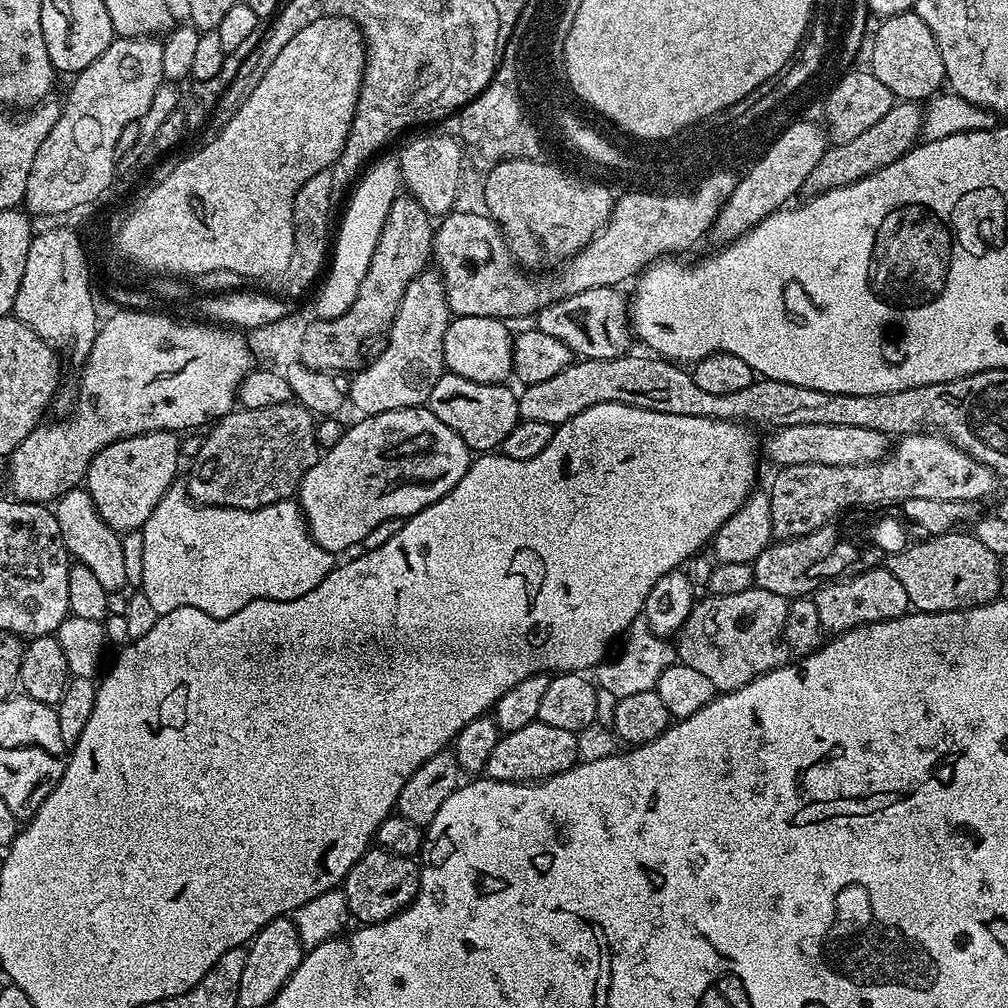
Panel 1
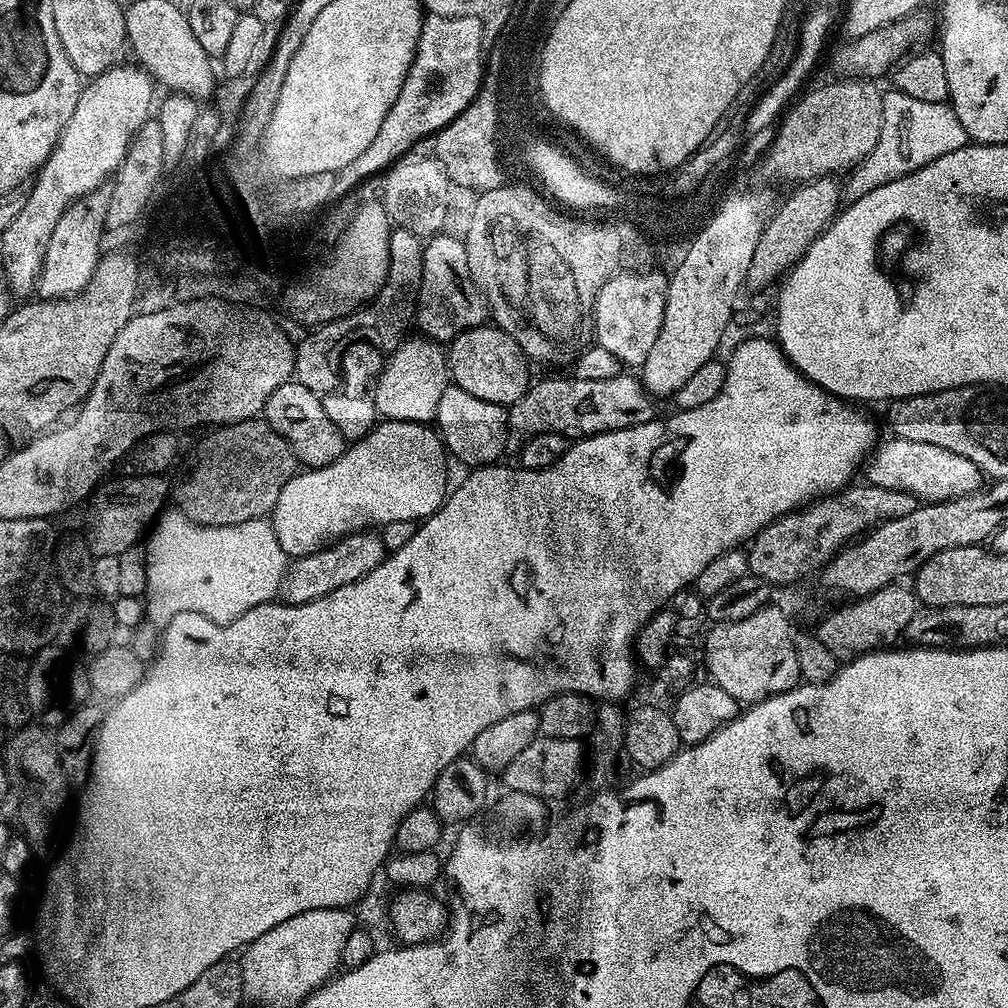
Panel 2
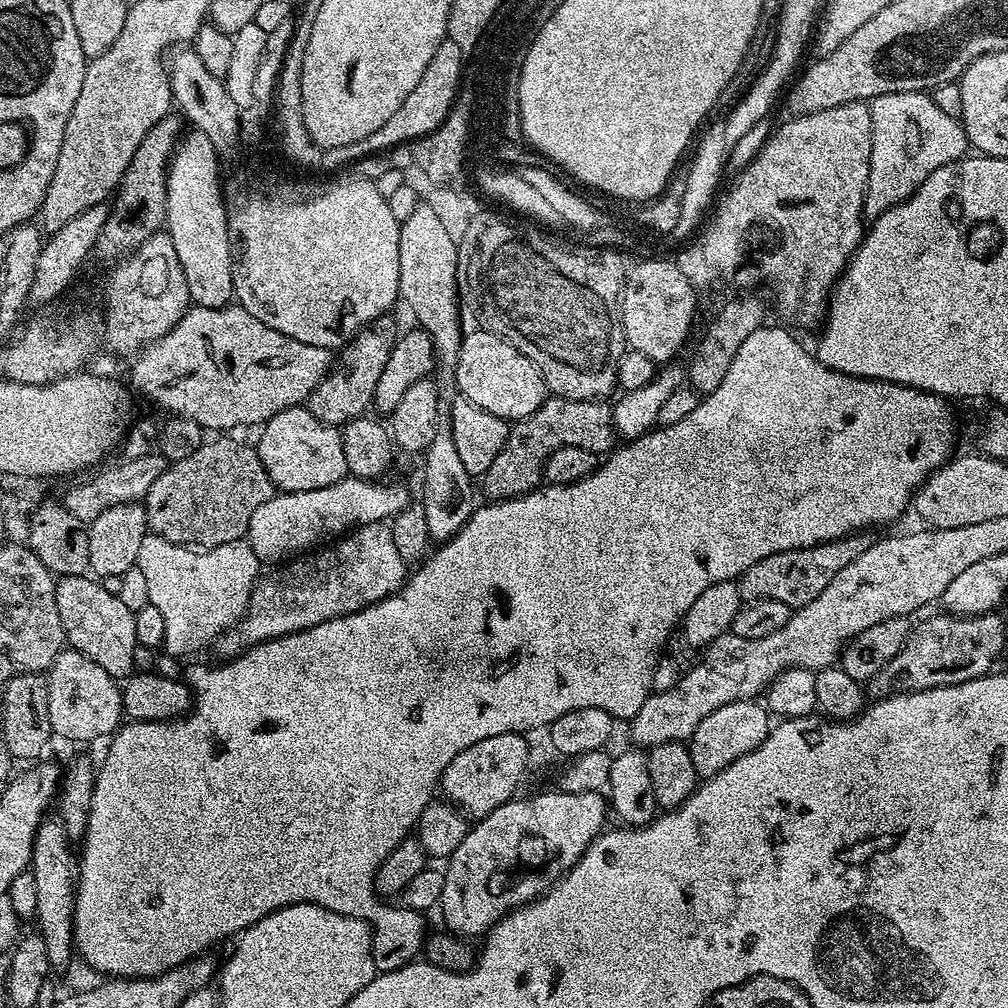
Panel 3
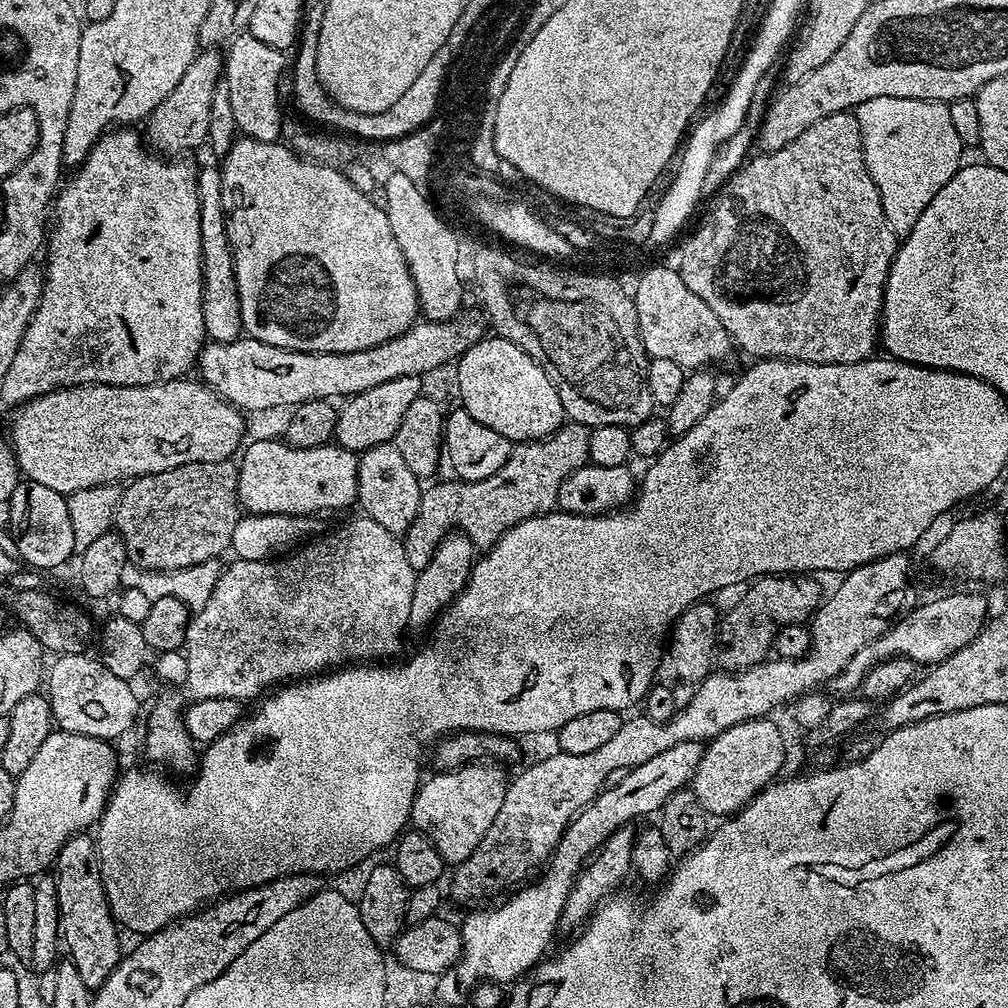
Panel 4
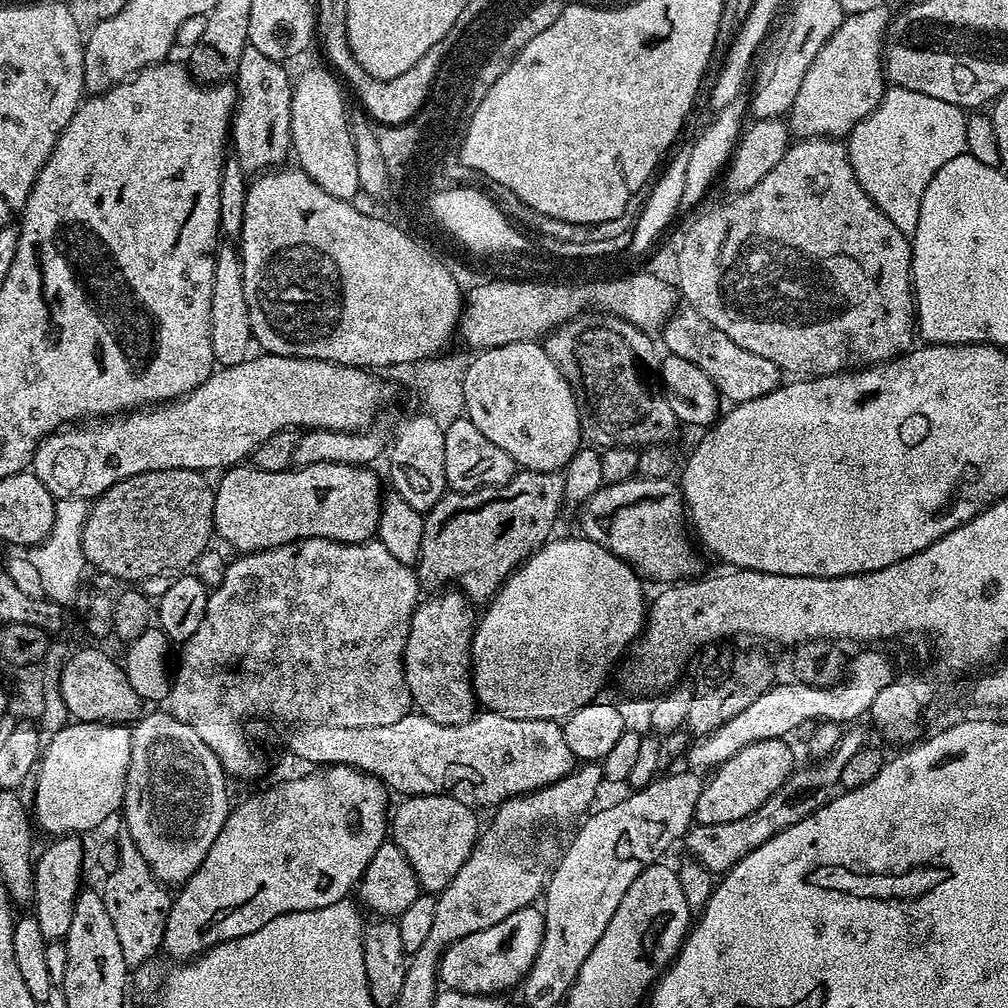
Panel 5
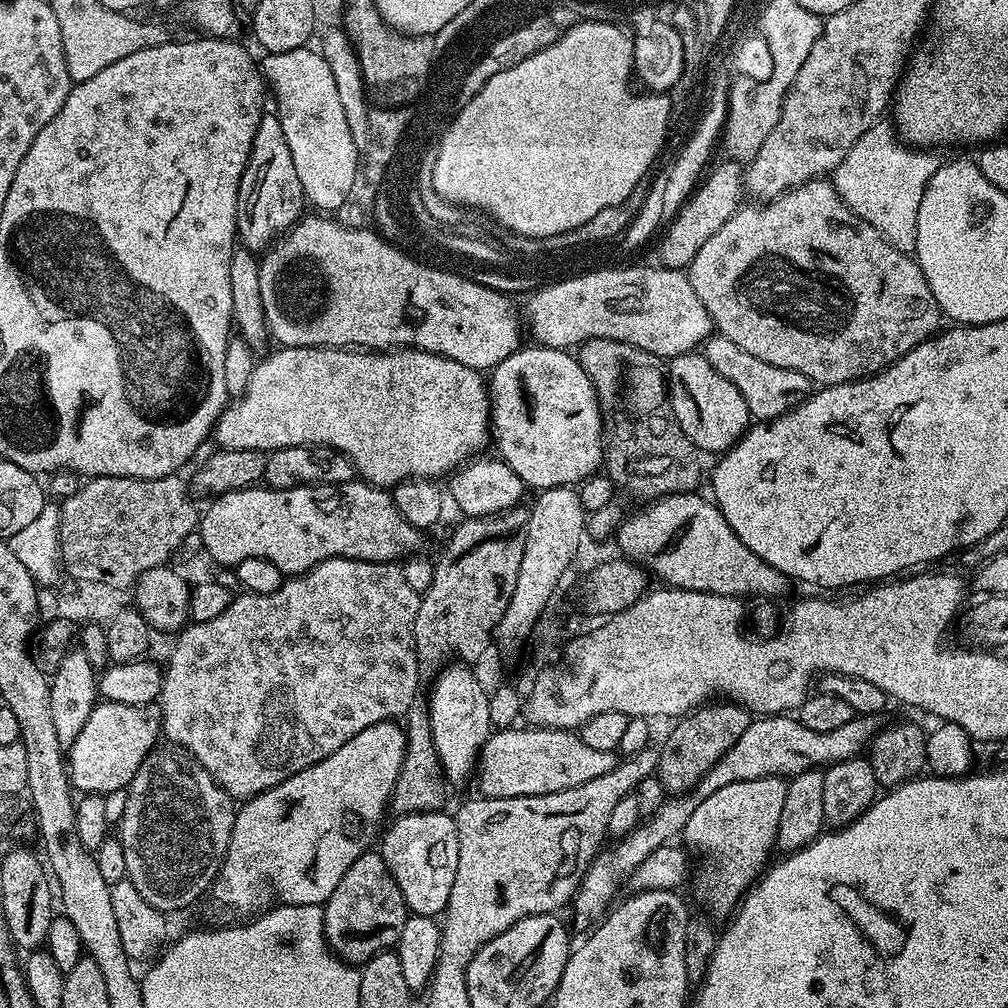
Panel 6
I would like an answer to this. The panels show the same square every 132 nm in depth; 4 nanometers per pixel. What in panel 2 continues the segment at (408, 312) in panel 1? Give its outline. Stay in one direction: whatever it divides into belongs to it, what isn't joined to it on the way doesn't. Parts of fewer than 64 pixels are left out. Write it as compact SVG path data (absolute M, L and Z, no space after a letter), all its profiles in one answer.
M416 334L413 340L412 337L405 339L387 357L384 369L376 379L372 401L383 419L428 424L435 421L438 398L442 398L449 386L450 373L445 349L437 341Z

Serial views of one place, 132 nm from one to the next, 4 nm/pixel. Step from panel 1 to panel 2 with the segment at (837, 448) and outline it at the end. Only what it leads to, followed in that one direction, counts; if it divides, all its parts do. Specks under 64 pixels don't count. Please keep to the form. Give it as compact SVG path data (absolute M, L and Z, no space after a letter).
M888 438L875 449L874 455L867 461L867 483L886 490L902 490L909 492L920 502L953 500L959 496L969 496L972 492L981 491L986 477L970 458L962 458L962 454L954 454L954 450L942 450L942 446L930 446L930 442L910 442L899 438Z

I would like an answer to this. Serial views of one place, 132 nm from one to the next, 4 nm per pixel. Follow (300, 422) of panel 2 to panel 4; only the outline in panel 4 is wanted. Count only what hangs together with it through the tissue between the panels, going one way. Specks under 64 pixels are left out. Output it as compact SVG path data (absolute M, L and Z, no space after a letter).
M283 439L256 440L238 460L238 490L245 513L311 517L312 512L332 512L357 503L357 453L329 442L313 448L295 448Z

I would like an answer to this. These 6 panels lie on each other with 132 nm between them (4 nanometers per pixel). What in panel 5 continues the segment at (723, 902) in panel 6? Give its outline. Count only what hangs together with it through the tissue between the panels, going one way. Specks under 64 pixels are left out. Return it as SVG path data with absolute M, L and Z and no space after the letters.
M787 739L754 742L738 750L734 758L719 764L707 777L702 794L698 794L695 823L734 822L734 818L746 818L746 814L758 810L794 770L792 748L788 743Z

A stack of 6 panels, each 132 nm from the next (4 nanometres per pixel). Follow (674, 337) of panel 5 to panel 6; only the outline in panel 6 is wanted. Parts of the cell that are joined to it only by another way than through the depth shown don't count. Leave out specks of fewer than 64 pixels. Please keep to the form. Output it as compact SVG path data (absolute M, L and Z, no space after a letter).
M713 334L704 341L702 355L708 359L710 366L714 366L714 370L718 370L718 374L722 374L722 378L738 386L738 394L746 398L749 417L756 422L786 414L791 408L803 404L814 391L813 382L806 378L806 374L798 374L798 370L786 370L782 366L770 366L770 362L762 362L762 358L749 354L742 350L742 346L719 334Z

